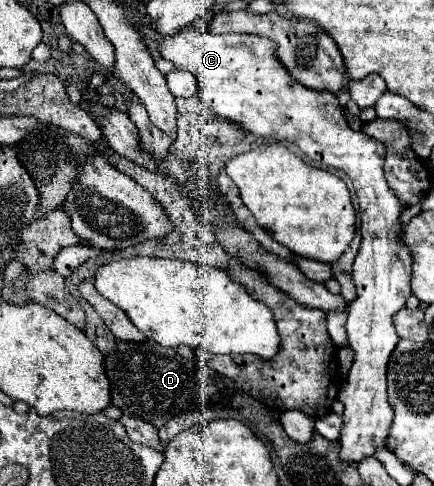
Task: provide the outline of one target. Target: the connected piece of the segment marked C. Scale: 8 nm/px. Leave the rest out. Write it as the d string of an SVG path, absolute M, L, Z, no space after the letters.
M183 27L179 33L161 39L159 49L163 59L173 61L177 69L189 71L197 77L201 101L219 117L237 121L245 127L245 131L263 139L291 145L297 143L297 149L309 159L319 159L325 167L339 169L351 179L359 201L363 239L353 263L357 297L347 309L347 335L355 359L339 393L339 401L345 405L339 455L345 463L359 463L363 457L371 457L377 447L385 447L393 419L391 405L387 403L385 381L389 357L399 343L393 317L413 295L413 255L401 239L403 229L397 221L405 207L399 199L395 199L397 195L383 175L383 143L361 131L353 131L335 95L325 91L317 93L295 83L275 57L275 43L269 39L213 35L197 27Z

